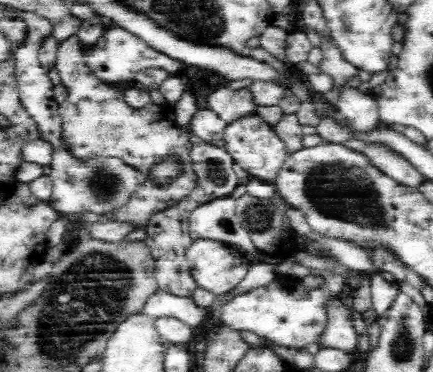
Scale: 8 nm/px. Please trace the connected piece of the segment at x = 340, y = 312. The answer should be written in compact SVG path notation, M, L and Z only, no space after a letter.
M338 300L328 302L328 326L320 338L322 348L336 348L346 354L358 352L358 334L354 330L352 314Z

